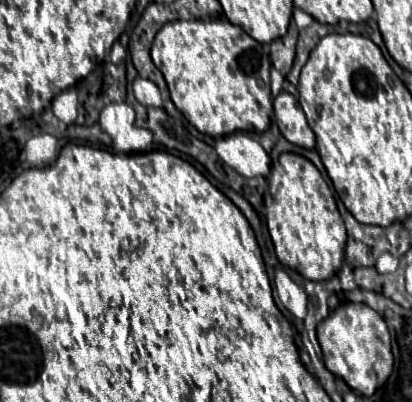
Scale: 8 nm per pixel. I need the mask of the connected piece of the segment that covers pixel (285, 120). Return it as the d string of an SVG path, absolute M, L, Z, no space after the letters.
M281 92L273 100L273 106L275 106L275 120L281 134L295 146L315 148L315 134L309 128L297 98L289 92Z

